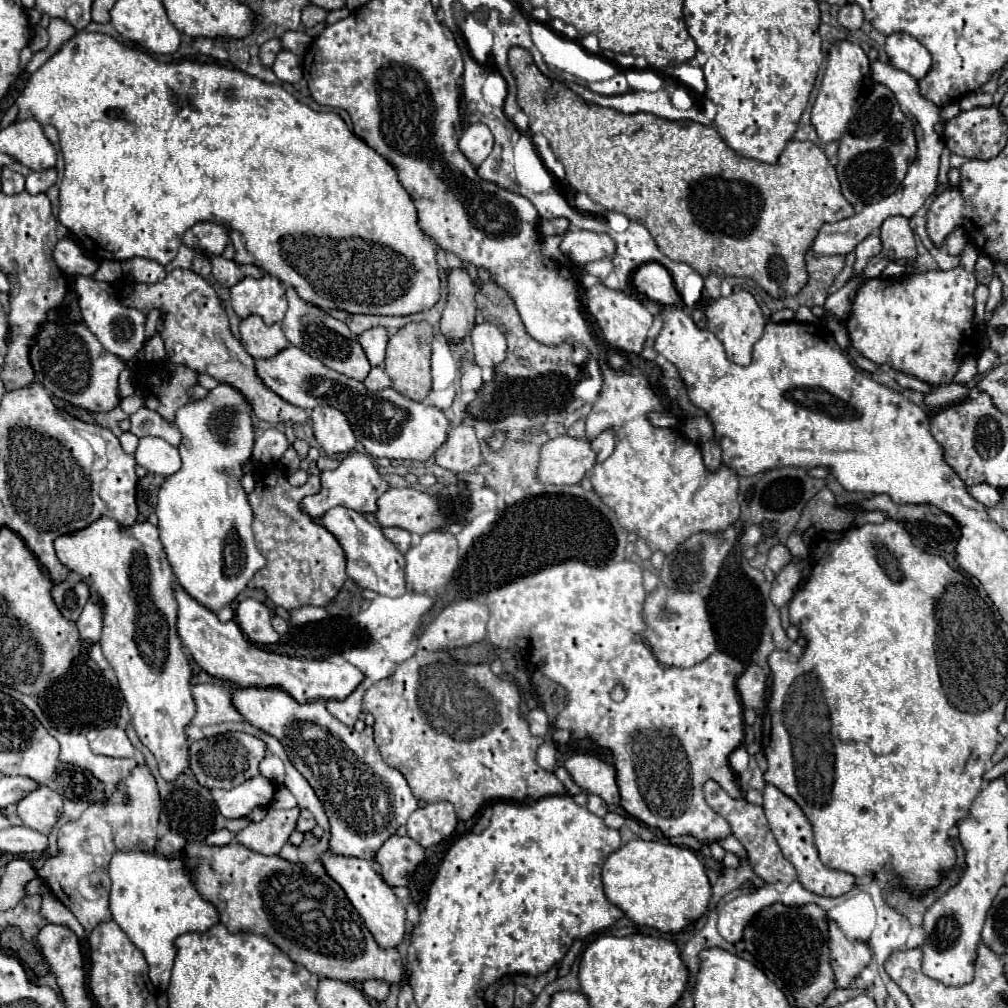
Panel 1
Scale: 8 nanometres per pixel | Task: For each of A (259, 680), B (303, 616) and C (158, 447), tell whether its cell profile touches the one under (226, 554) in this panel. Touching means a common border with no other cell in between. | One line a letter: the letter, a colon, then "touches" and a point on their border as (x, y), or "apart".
A: touches (194, 599)
B: apart
C: touches (181, 464)

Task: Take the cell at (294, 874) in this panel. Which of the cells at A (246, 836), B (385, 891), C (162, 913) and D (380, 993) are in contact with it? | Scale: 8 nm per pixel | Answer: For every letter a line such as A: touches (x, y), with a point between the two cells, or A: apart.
A: touches (255, 850)
B: touches (353, 906)
C: touches (199, 890)
D: touches (376, 978)

